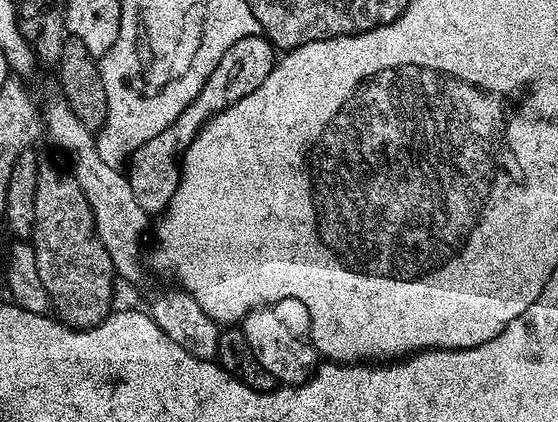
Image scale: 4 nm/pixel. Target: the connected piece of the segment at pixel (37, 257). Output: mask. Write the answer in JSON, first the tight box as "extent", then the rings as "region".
{"extent":[30,161,113,330],"region":[[[41,161],[37,168],[37,192],[33,200],[34,222],[30,243],[34,252],[34,263],[42,287],[46,288],[51,302],[51,313],[57,321],[73,330],[90,330],[113,313],[112,278],[113,266],[110,253],[102,246],[96,235],[95,218],[91,214],[90,204],[82,194],[78,181],[67,169],[55,166],[52,162]]]}

